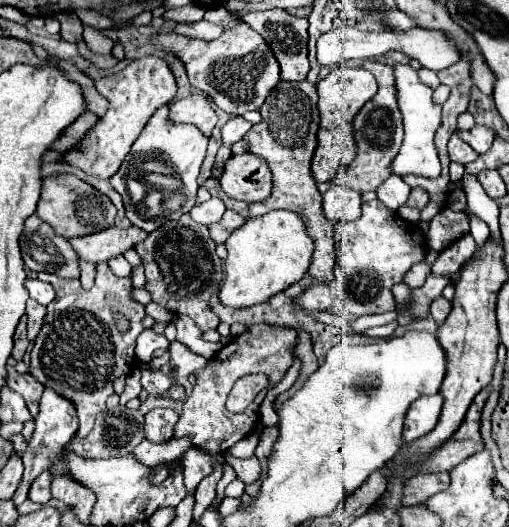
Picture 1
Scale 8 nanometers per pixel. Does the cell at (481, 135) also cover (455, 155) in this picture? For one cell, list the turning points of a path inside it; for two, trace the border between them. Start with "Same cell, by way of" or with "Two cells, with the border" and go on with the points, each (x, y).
Two cells, with the border (456, 133), (462, 140), (464, 140), (464, 142), (466, 142), (466, 144), (469, 144), (479, 155)

